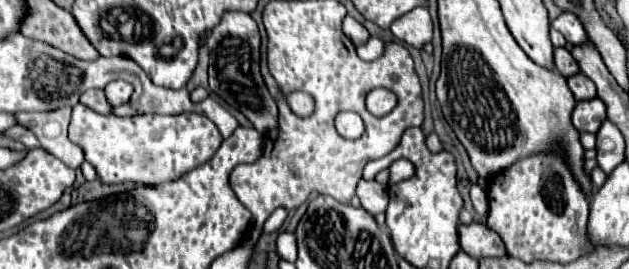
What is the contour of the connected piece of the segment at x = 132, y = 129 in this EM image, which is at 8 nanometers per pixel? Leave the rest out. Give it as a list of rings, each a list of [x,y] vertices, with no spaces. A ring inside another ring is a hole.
[[[77,104],[73,108],[69,138],[85,150],[85,158],[97,168],[97,174],[103,182],[115,184],[131,181],[145,186],[179,178],[183,172],[201,166],[213,156],[213,152],[217,152],[217,148],[223,142],[223,136],[219,134],[215,124],[201,114],[189,112],[175,116],[159,116],[159,114],[115,116],[115,114],[97,114],[85,104]]]

